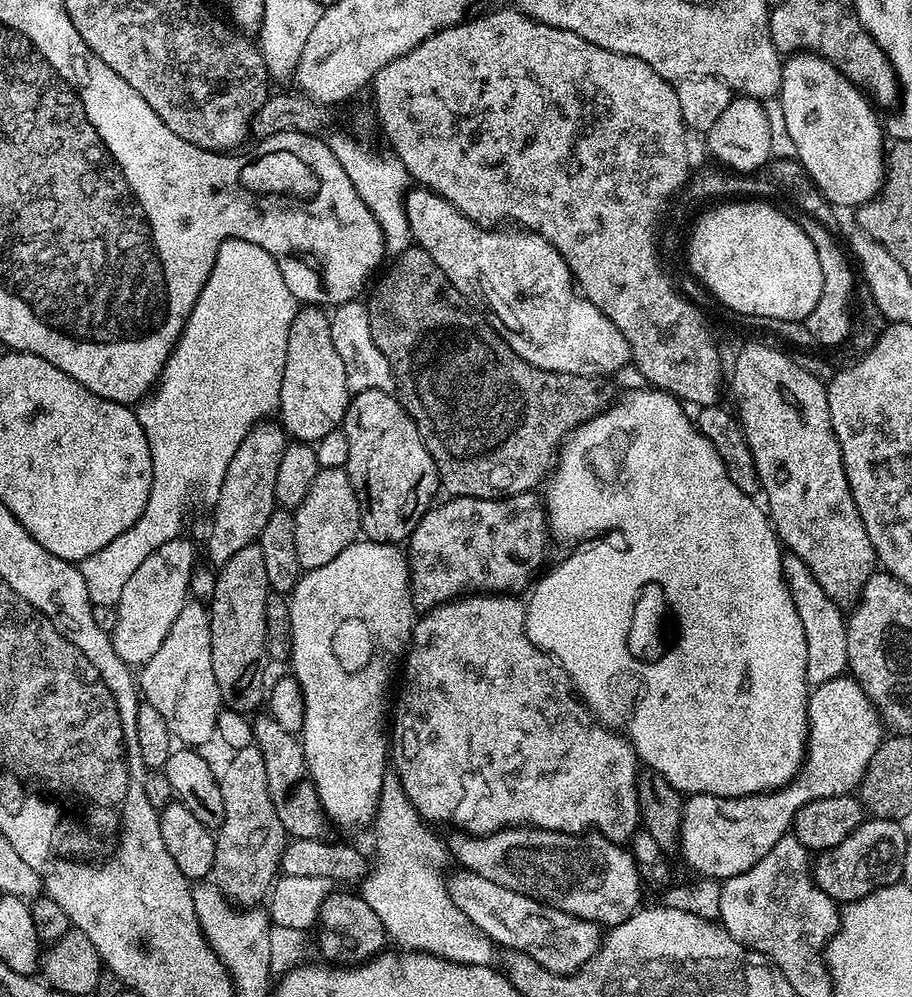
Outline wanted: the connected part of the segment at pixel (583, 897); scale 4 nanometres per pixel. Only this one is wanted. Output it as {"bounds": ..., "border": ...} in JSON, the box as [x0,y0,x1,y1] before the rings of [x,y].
{"bounds":[448,826,642,926],"border":[[[531,826],[503,828],[486,836],[474,836],[464,830],[453,833],[448,848],[461,869],[490,878],[490,882],[498,882],[506,890],[526,894],[579,920],[615,926],[641,907],[642,879],[631,851],[599,834],[555,832]]]}

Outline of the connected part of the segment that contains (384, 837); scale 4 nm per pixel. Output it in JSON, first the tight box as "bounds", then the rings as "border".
{"bounds":[358,770,492,965],"border":[[[392,770],[384,773],[374,817],[375,828],[376,864],[374,860],[368,875],[359,881],[358,895],[374,914],[378,914],[385,937],[409,952],[429,952],[455,964],[491,965],[492,942],[468,923],[462,910],[454,906],[445,877],[440,877],[439,870],[424,861],[420,848],[432,848],[436,840],[428,833],[429,825],[420,819],[402,790],[402,782]]]}

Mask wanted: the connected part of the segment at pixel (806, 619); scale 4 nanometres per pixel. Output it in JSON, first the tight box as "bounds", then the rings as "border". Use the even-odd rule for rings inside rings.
{"bounds":[784,554,848,686],"border":[[[791,554],[784,556],[784,578],[788,581],[794,610],[798,610],[798,619],[802,621],[802,631],[806,634],[806,678],[809,685],[815,686],[845,675],[848,672],[848,655],[846,654],[848,626],[845,613],[828,597],[826,590],[818,586],[818,578],[810,574],[802,558]]]}

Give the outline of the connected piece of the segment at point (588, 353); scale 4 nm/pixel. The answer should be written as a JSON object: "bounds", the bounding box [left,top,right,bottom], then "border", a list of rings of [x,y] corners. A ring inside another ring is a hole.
{"bounds":[404,186,632,378],"border":[[[416,186],[404,198],[405,214],[409,220],[411,239],[450,278],[454,290],[468,299],[473,308],[477,308],[490,322],[490,326],[503,340],[530,366],[538,366],[542,370],[561,372],[562,374],[582,374],[583,376],[598,376],[608,378],[619,373],[621,368],[629,367],[632,351],[622,338],[622,330],[587,300],[572,279],[572,271],[568,263],[558,254],[558,250],[546,238],[536,232],[527,230],[512,230],[516,232],[500,232],[499,227],[475,224],[466,218],[446,198],[432,192],[429,188]]]}

